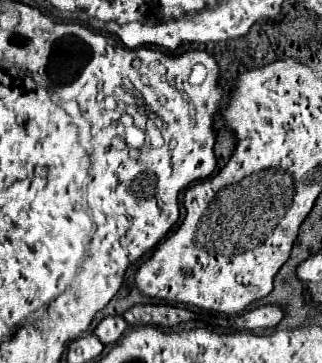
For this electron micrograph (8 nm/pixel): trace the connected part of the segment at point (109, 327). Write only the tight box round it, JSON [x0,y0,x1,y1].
[94,315,128,345]

